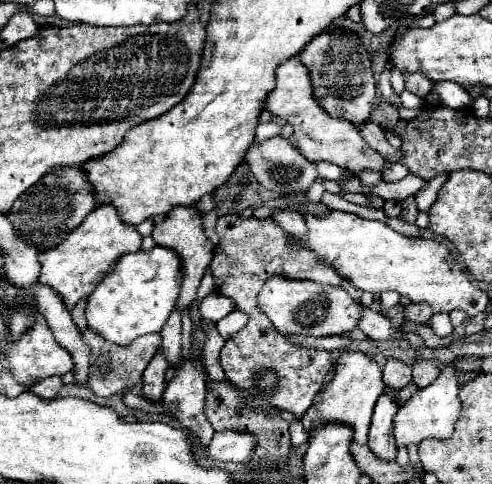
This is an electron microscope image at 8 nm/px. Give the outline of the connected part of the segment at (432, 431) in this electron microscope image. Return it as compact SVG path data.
M453 366L441 368L437 380L429 384L427 388L419 388L409 402L405 402L399 412L393 418L393 434L397 440L397 446L407 446L407 444L419 444L425 438L449 438L453 434L455 422L459 420L461 414L461 400L459 400L459 378Z

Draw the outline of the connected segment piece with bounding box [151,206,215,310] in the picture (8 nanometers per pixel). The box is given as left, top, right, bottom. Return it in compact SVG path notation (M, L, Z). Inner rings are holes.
M177 206L173 208L163 222L155 224L153 228L153 240L159 246L169 246L173 250L177 250L181 254L181 260L185 262L185 282L181 286L181 294L177 298L177 306L183 310L185 306L189 306L195 300L195 292L201 284L201 278L213 258L213 244L209 242L209 238L205 236L205 228L203 228L203 214L201 210L197 210L197 206Z

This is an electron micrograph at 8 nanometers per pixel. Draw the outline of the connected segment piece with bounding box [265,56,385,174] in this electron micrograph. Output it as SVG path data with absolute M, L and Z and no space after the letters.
M299 56L291 58L289 62L281 64L281 68L277 68L277 86L269 94L265 108L273 116L279 116L293 126L293 132L299 142L299 152L307 160L311 162L325 160L341 168L349 168L353 174L359 174L361 170L367 170L367 168L383 170L385 160L381 158L381 154L377 154L371 146L367 146L367 142L357 134L357 130L349 124L349 120L333 118L319 106L319 102L313 96L311 74L307 66L303 66Z

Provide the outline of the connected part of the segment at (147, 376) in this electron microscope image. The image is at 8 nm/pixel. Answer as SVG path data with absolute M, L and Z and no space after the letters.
M157 350L157 354L153 356L151 364L145 368L143 374L143 394L147 400L161 400L163 388L165 388L165 370L169 368L169 362L165 358L165 350Z

